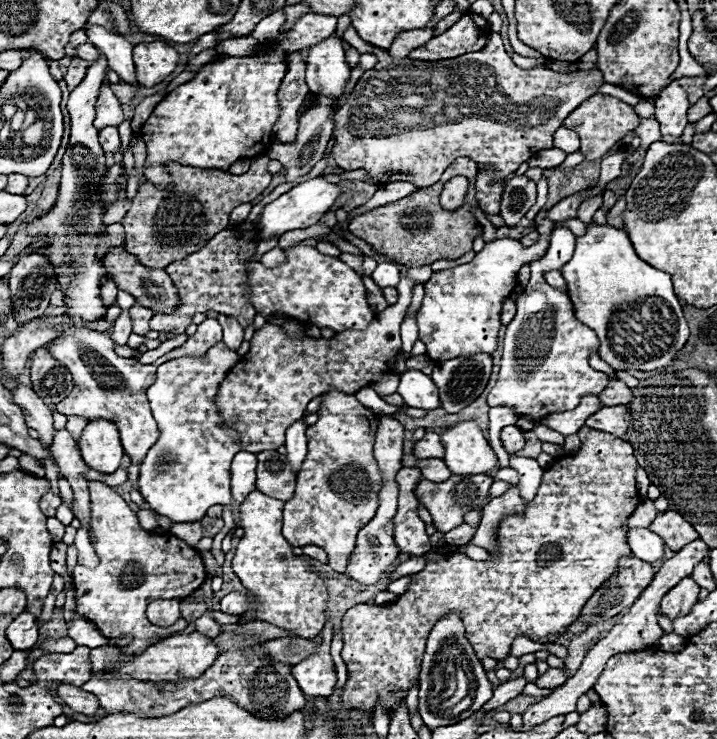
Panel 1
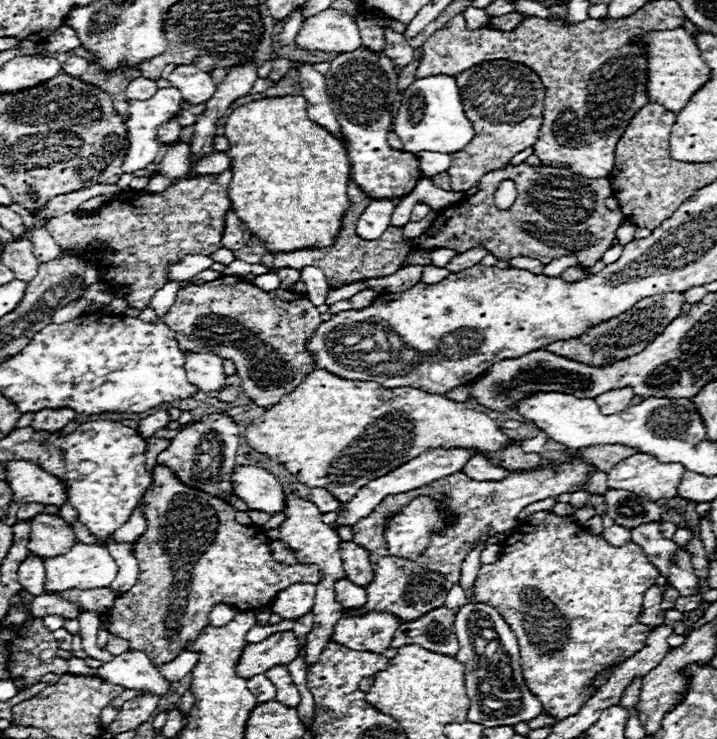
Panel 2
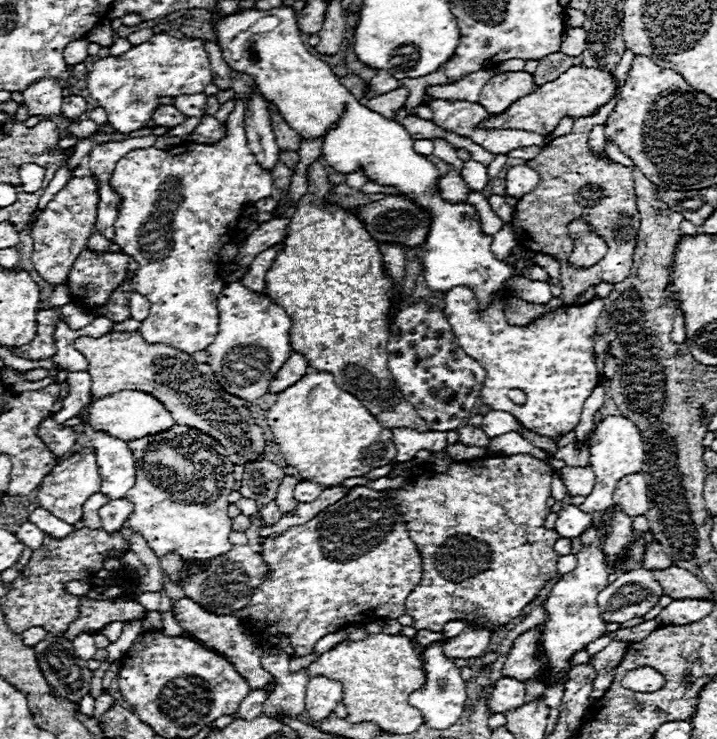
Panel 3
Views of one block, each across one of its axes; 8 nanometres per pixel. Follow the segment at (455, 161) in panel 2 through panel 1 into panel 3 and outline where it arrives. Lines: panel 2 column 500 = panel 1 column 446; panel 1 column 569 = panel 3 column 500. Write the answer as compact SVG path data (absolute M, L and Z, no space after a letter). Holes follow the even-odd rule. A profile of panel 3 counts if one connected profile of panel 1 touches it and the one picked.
M502 72L488 80L486 88L480 92L480 104L490 116L498 116L514 104L514 100L532 92L534 80L528 72Z

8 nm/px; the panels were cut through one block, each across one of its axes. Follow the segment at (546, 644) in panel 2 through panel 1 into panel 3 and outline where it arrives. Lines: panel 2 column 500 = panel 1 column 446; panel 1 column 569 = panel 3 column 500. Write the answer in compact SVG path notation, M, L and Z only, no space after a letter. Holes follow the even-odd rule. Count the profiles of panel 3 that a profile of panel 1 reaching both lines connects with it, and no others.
M514 454L452 464L446 474L424 468L406 488L386 490L398 500L400 514L406 518L408 536L414 540L424 564L420 584L406 598L406 608L414 618L416 630L430 628L432 632L442 632L446 622L464 620L468 626L474 626L476 622L494 632L502 624L518 618L522 608L540 594L544 584L558 576L558 554L554 552L554 544L560 536L558 532L544 528L544 518L550 514L550 508L546 506L550 488L552 468L546 462L530 454Z

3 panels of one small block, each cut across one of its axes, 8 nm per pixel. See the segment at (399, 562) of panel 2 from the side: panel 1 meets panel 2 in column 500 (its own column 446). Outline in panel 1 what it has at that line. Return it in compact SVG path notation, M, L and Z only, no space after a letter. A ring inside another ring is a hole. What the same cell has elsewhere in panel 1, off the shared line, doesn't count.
M454 474L454 476L450 476L450 480L440 482L440 484L422 480L416 486L416 496L430 510L430 514L434 518L434 526L438 528L438 532L446 534L446 532L450 532L462 524L462 518L468 510L482 508L484 498L488 496L490 484L492 484L492 478L486 474L476 474L476 476L456 476Z

